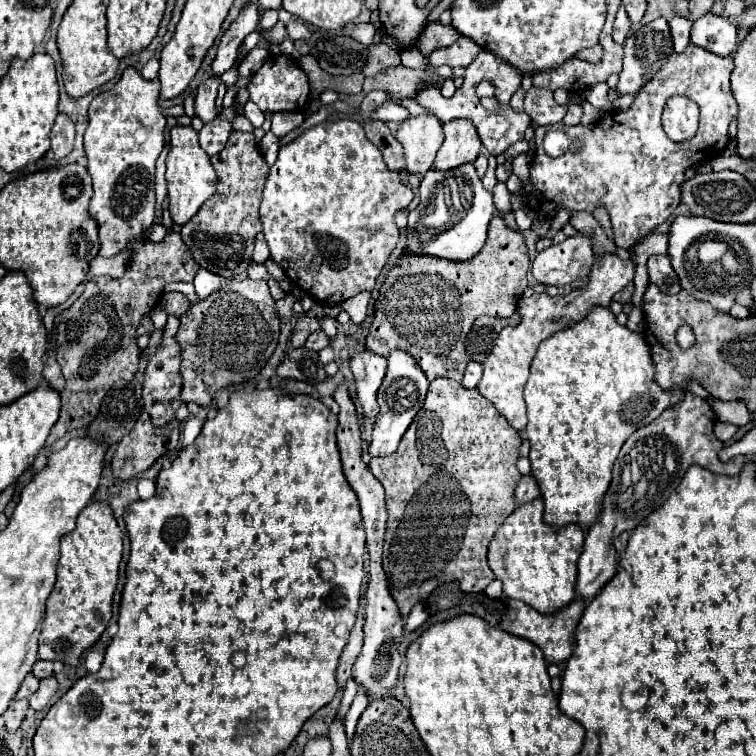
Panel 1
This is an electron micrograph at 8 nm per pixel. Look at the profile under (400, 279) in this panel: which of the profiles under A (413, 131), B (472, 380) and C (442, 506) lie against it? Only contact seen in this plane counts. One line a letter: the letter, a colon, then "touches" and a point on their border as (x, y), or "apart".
A: apart
B: touches (464, 370)
C: touches (445, 377)

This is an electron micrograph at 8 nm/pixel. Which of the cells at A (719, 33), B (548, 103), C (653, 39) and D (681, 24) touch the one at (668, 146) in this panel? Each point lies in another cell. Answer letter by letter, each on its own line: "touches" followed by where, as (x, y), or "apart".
A: touches (709, 51)
B: touches (543, 124)
C: touches (655, 73)
D: touches (682, 50)

